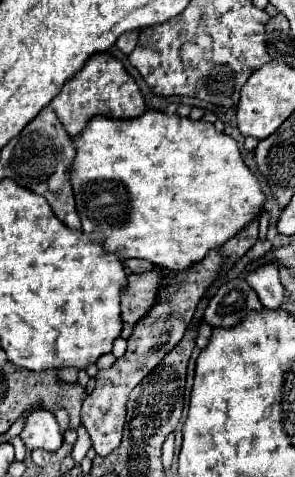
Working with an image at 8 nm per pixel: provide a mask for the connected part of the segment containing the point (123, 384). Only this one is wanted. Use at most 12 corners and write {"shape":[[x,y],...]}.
{"shape":[[208,251],[134,325],[98,371],[80,419],[96,455],[120,445],[130,391],[180,343],[228,257]]}

